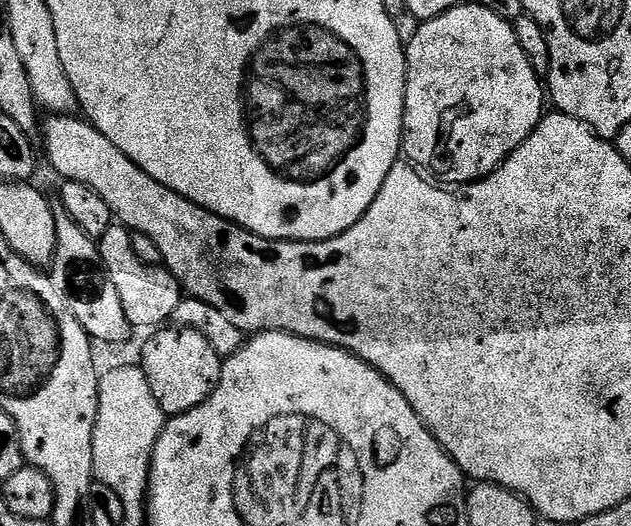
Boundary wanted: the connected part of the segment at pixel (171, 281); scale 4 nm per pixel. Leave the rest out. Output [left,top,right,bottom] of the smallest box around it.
[97,225,184,329]

